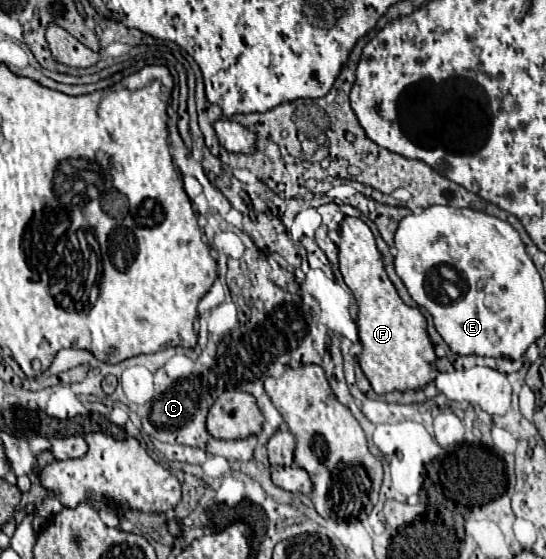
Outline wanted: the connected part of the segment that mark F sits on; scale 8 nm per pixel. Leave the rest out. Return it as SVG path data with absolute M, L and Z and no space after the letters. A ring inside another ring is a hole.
M345 217L341 223L341 241L339 241L339 269L353 291L357 301L357 329L363 353L359 365L369 379L377 395L391 391L421 389L437 377L435 369L435 351L427 335L427 323L419 309L409 307L397 295L395 285L385 273L381 253L375 247L375 237L371 229L353 217Z

